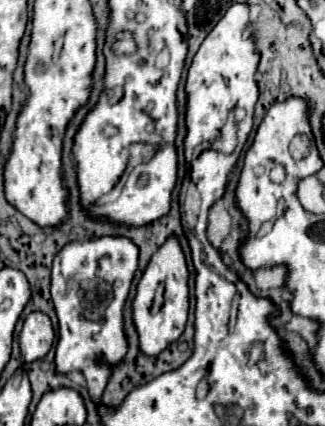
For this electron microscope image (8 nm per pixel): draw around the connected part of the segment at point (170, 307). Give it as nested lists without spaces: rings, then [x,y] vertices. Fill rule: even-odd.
[[[176,237],[168,239],[150,259],[132,301],[132,321],[138,331],[138,345],[144,355],[162,353],[176,341],[186,325],[188,315],[188,267]]]

